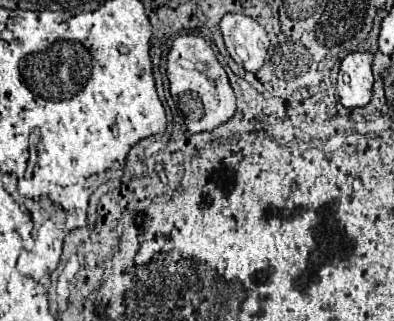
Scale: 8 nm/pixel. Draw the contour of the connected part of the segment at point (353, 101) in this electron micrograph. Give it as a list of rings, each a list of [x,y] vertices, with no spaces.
[[[352,52],[344,56],[338,72],[338,96],[342,106],[358,108],[366,106],[372,98],[372,54]]]

